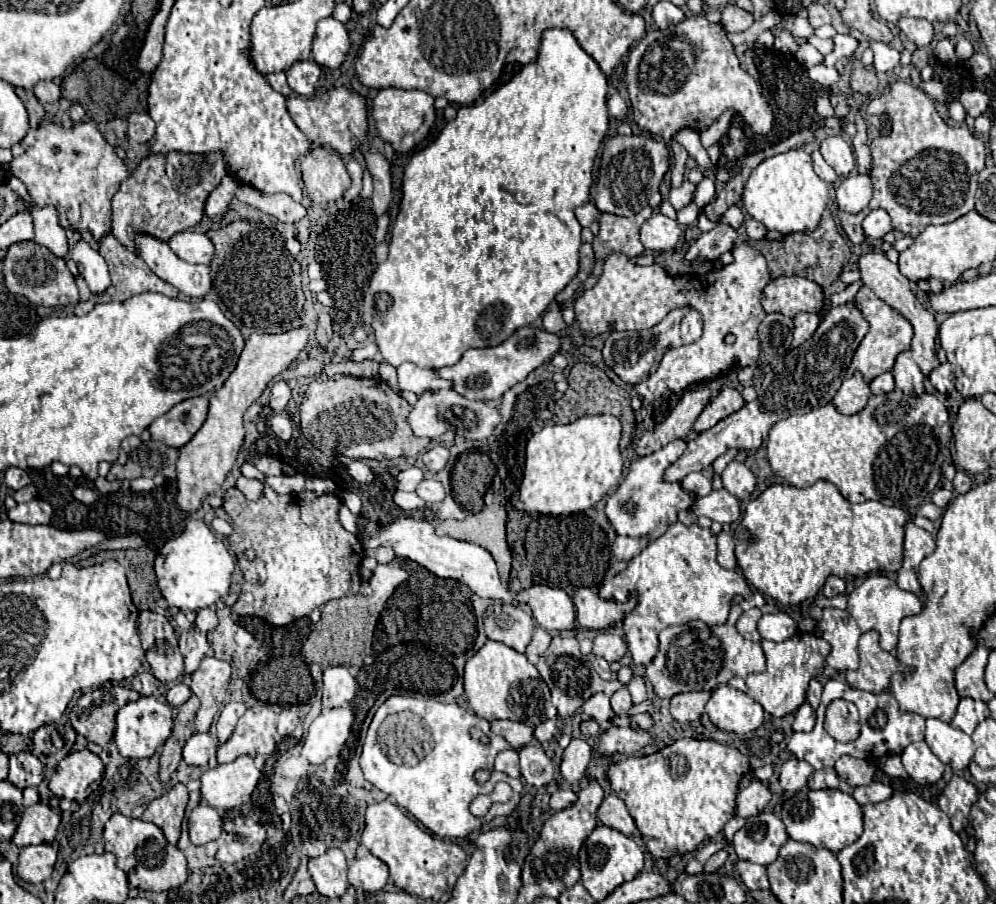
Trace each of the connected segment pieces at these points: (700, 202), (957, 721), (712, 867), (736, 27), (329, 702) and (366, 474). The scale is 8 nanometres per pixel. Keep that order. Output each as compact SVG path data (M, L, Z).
M704 178L698 186L696 186L696 192L694 192L694 202L696 202L696 206L700 206L700 208L704 208L712 198L716 196L716 192L714 192L714 180L712 178Z
M962 698L960 704L958 704L958 710L956 710L956 716L952 718L950 722L954 728L966 732L966 734L972 734L976 724L978 724L978 718L976 718L976 712L974 712L974 700L972 698Z
M720 850L720 852L716 852L706 864L704 864L704 870L706 872L716 872L722 864L724 864L724 860L728 858L728 854L726 854L726 850Z
M728 4L724 10L722 10L722 26L726 32L742 32L746 30L748 26L752 26L754 18L750 12L744 12L740 10L738 6L734 4Z
M346 666L326 668L322 678L322 706L338 708L352 702L356 696L356 680Z
M352 460L348 464L348 474L356 480L356 482L372 482L374 474L372 470L362 462L362 460Z

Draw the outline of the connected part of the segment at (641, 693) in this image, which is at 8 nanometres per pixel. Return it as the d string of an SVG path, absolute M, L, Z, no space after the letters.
M632 676L632 680L628 682L628 690L630 690L630 694L632 694L632 700L634 700L634 704L638 704L638 702L644 702L646 698L648 698L648 694L646 694L646 680L644 680L644 676Z

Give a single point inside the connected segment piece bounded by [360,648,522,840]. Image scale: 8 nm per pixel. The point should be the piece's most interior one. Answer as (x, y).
(419, 751)

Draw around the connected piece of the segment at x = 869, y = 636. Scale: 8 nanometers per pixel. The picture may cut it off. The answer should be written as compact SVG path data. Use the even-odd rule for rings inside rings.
M868 630L860 638L860 666L846 672L846 682L852 688L866 692L884 692L890 686L890 676L898 672L898 660L880 648L878 632Z

